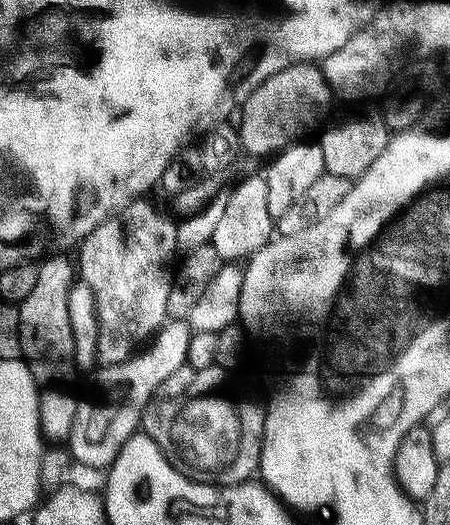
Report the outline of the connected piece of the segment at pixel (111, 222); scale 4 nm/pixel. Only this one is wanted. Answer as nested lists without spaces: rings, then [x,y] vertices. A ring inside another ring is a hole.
[[[133,201],[118,214],[106,218],[89,232],[77,250],[78,277],[93,288],[97,308],[97,356],[104,365],[131,357],[159,333],[160,326],[169,318],[167,305],[173,263],[177,258],[176,223],[158,214],[154,204],[147,201]]]

